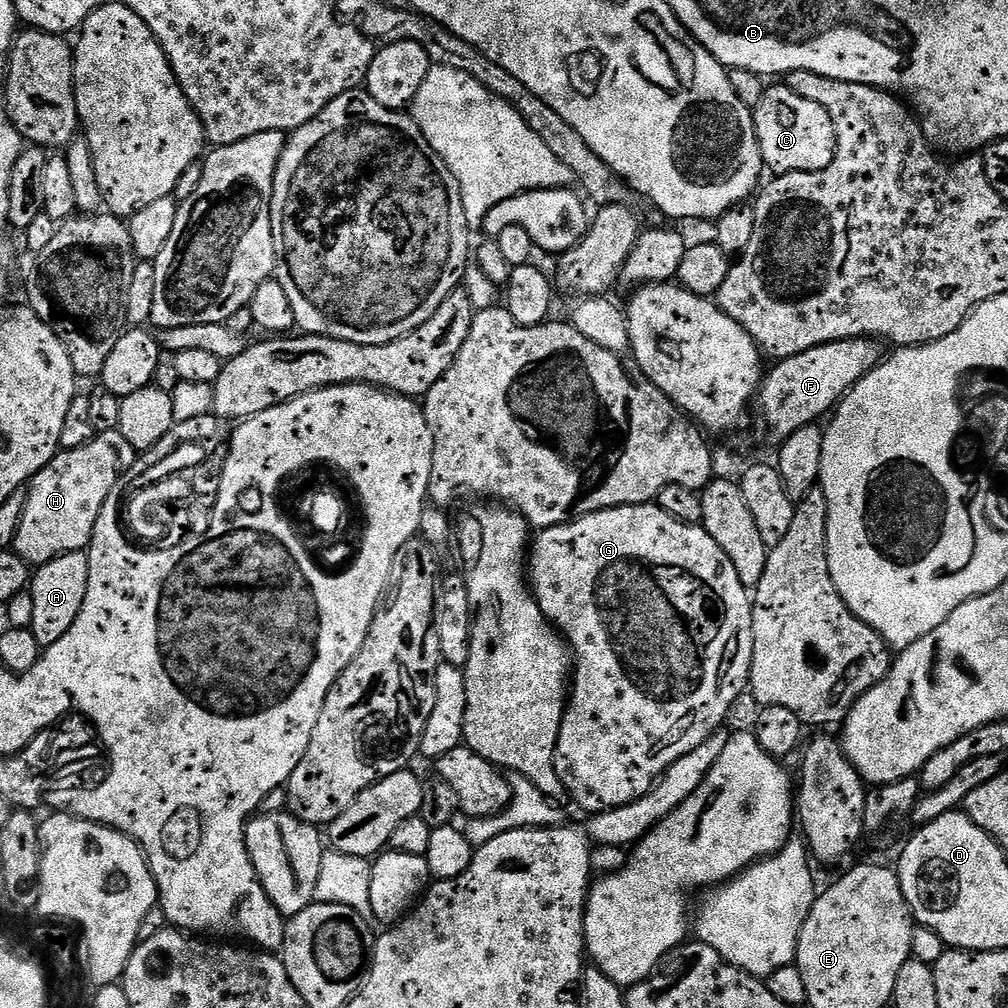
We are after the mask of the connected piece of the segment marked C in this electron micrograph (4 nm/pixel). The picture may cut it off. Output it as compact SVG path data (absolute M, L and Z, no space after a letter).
M768 86L762 94L762 102L758 102L752 113L752 121L764 166L769 173L781 177L788 172L817 172L826 170L826 166L834 162L834 122L830 122L830 114L826 114L818 102L810 102L810 98L802 98L802 94L794 94L794 90L783 86Z

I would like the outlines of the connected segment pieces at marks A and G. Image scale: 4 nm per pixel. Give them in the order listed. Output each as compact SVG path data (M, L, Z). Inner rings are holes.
M87 551L62 554L50 562L39 565L30 580L30 591L34 598L34 618L31 630L38 638L41 649L46 649L74 626L78 610L86 598L86 586L90 582L90 562Z
M654 502L651 504L627 504L621 508L607 508L601 512L592 512L589 516L577 516L571 522L566 524L555 524L552 528L543 529L539 533L540 536L531 541L530 544L530 587L532 594L535 596L538 606L542 610L544 617L548 619L548 623L557 629L561 636L564 637L571 655L574 657L574 675L570 680L570 695L567 705L564 709L564 717L562 718L562 726L558 734L558 742L556 743L556 753L554 754L554 762L556 763L556 773L562 782L565 793L584 811L584 814L595 814L597 812L609 812L618 806L626 806L630 802L634 802L638 798L645 796L653 784L659 780L662 773L670 767L678 758L682 758L682 754L690 754L690 750L694 750L694 746L702 746L702 742L706 742L712 737L712 733L721 727L720 724L728 716L728 711L736 704L736 699L740 695L745 695L746 689L749 687L748 675L750 674L750 666L752 665L752 651L754 650L754 638L752 637L752 602L753 597L750 595L749 589L742 586L742 582L738 578L738 570L734 570L730 558L726 558L726 554L722 550L722 546L718 546L718 542L714 542L714 538L710 538L710 534L702 526L695 524L683 524L674 518L670 518L670 514L666 514L666 510L662 510Z

